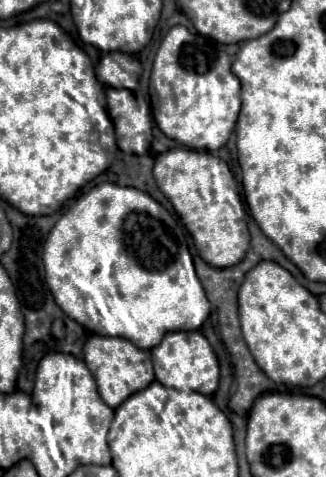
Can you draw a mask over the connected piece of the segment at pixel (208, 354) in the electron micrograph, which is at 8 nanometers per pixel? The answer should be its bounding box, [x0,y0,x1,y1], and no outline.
[152,331,218,395]

